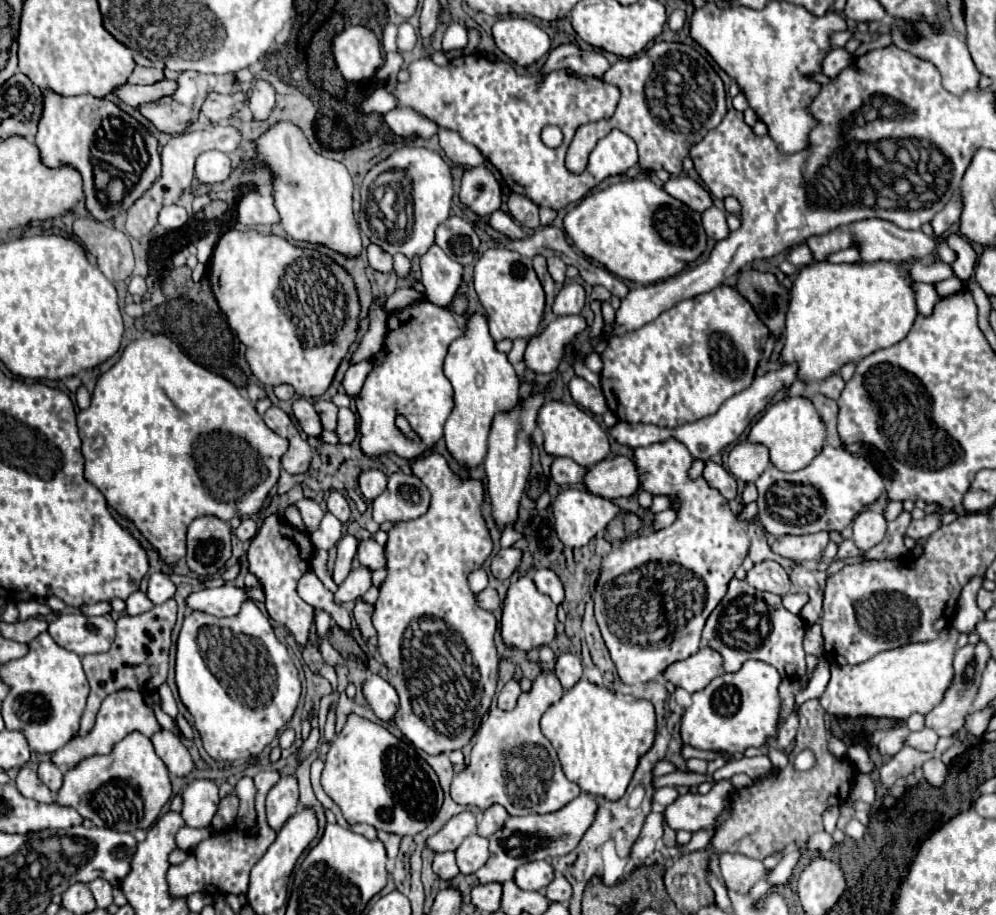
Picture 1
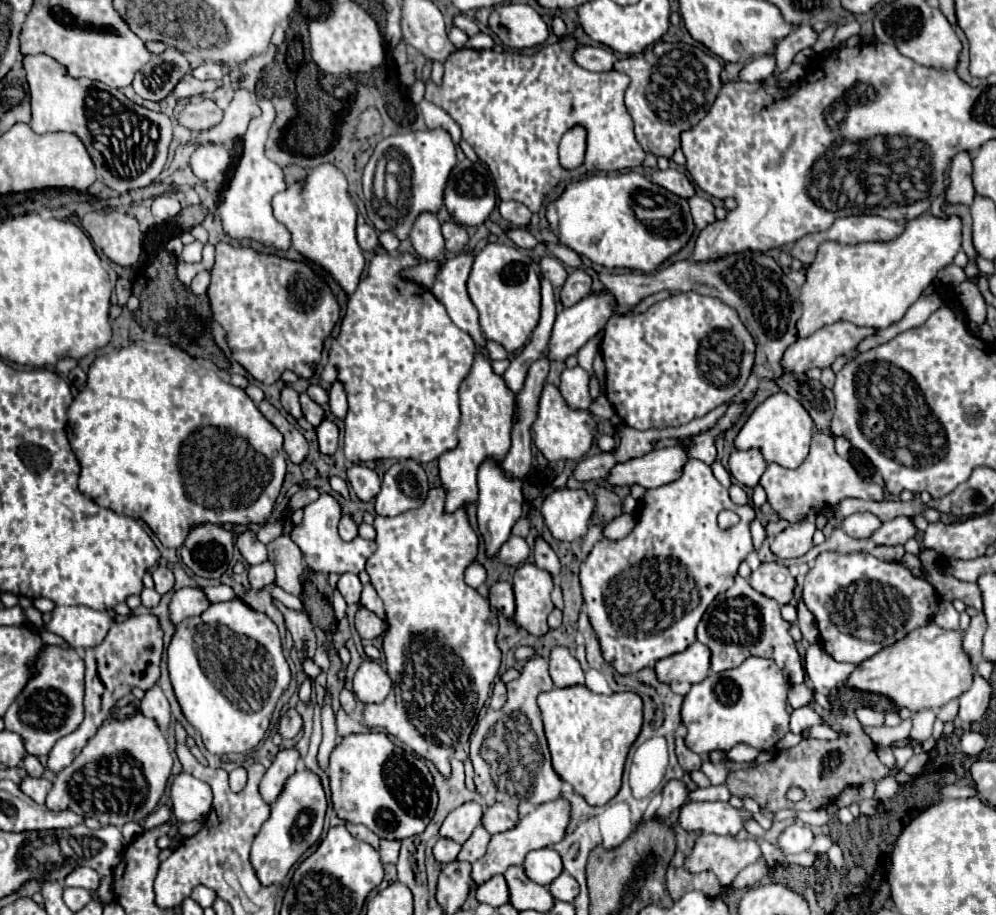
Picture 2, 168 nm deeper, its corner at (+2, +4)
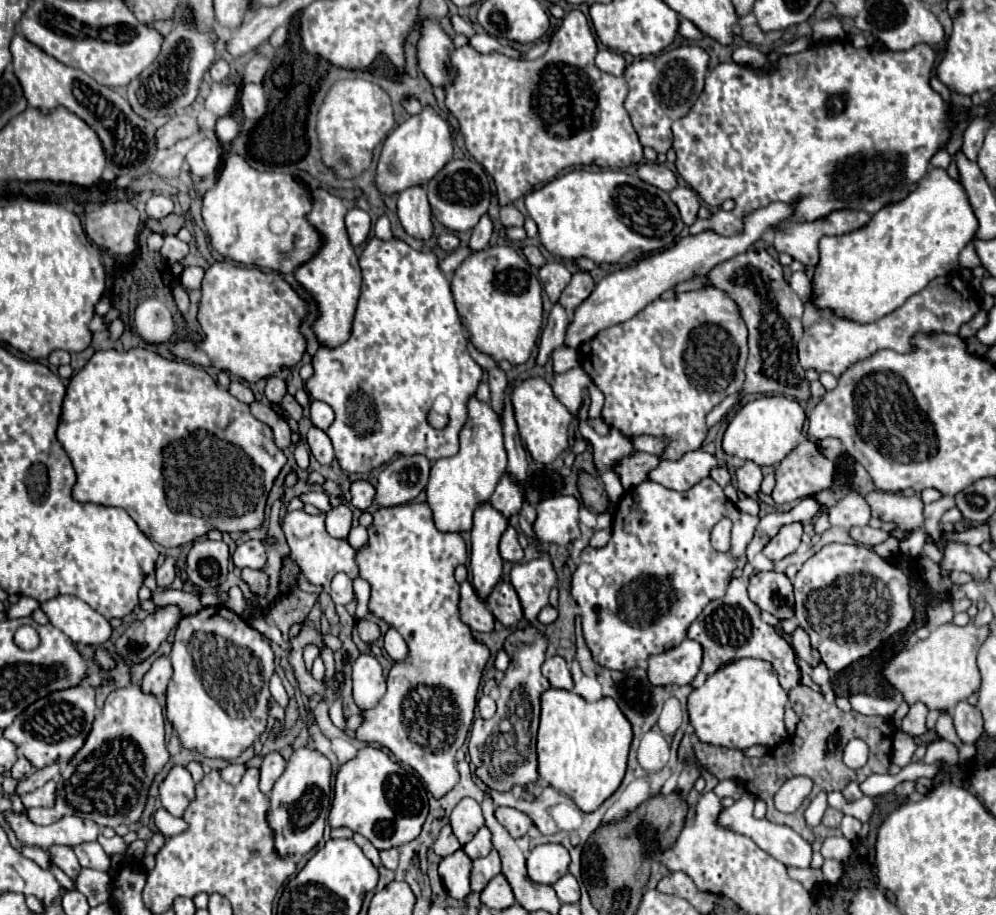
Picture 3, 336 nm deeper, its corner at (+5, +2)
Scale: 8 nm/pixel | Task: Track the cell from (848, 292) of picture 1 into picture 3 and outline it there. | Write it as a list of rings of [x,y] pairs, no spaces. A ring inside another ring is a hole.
[[[934,168],[904,202],[882,208],[864,228],[842,236],[824,236],[820,240],[820,262],[812,278],[812,302],[820,310],[832,310],[838,318],[858,324],[876,322],[900,308],[910,296],[924,290],[930,280],[956,272],[960,268],[958,254],[972,240],[976,228],[978,220],[968,204],[964,188],[954,182],[946,170]]]

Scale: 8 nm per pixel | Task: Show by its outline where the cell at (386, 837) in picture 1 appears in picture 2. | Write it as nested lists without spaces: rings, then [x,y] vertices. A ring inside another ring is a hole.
[[[381,840],[379,854],[381,854],[381,862],[395,864],[397,856],[399,856],[399,842],[397,840]]]

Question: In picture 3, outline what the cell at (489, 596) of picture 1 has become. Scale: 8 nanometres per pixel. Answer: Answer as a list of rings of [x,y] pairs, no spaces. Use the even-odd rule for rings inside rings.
[[[498,582],[488,596],[488,610],[504,626],[516,626],[522,622],[522,606],[518,594],[510,582]]]

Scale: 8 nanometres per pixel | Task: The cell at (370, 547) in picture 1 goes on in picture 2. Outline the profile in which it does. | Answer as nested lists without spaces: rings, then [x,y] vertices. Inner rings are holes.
[[[321,494],[319,500],[315,500],[313,504],[309,504],[303,510],[303,522],[293,524],[289,538],[299,546],[303,560],[311,570],[323,572],[323,574],[345,574],[345,572],[359,574],[361,570],[365,570],[367,558],[375,552],[376,542],[363,539],[360,536],[357,536],[351,542],[343,542],[337,534],[339,518],[341,518],[341,508],[339,508],[337,500],[329,494]]]

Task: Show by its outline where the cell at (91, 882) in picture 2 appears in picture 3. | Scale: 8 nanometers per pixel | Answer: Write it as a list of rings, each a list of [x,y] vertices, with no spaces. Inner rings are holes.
[[[50,846],[48,848],[50,854],[52,854],[52,862],[70,878],[70,880],[76,880],[82,866],[78,864],[78,858],[72,854],[72,848],[70,846]]]

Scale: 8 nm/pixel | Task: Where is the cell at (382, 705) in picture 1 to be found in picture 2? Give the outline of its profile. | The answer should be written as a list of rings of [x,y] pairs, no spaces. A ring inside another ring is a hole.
[[[363,660],[359,670],[355,672],[355,680],[353,680],[355,696],[365,704],[369,704],[369,702],[379,704],[387,698],[391,688],[393,688],[393,684],[391,684],[391,678],[387,676],[387,672],[375,660]]]

